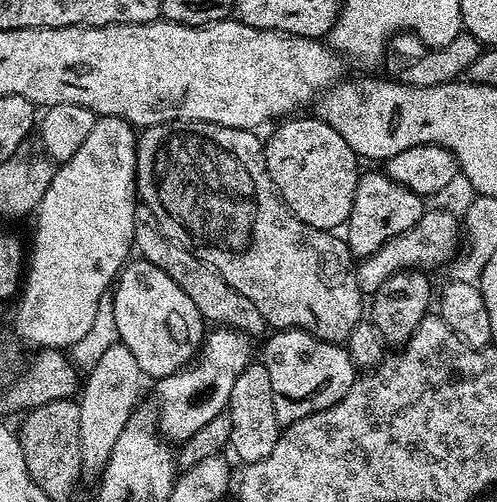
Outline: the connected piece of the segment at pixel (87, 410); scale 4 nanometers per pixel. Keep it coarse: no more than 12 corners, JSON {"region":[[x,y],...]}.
{"region":[[116,343],[78,402],[80,466],[103,469],[138,406],[143,374]]}

